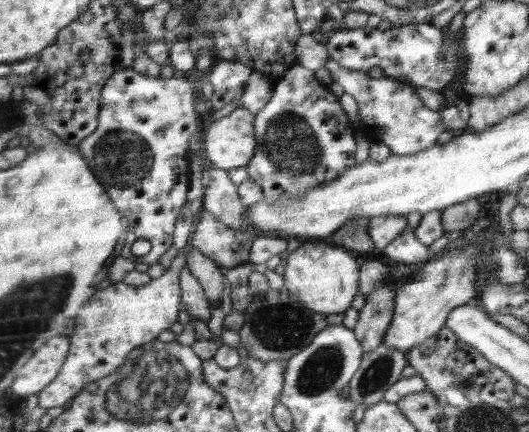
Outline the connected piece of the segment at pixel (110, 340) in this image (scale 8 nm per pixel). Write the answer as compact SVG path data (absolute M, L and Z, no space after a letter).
M188 246L179 250L172 266L166 273L153 280L145 286L128 285L128 283L112 283L101 291L95 291L93 299L82 309L79 315L77 328L71 337L73 349L70 351L69 359L62 369L61 375L51 383L39 396L39 405L46 409L62 407L70 401L74 401L82 391L86 390L88 385L110 379L112 377L122 377L121 370L125 366L131 365L131 355L138 348L146 346L148 343L158 340L158 337L172 329L172 325L180 322L181 312L183 311L184 292L182 287L182 271L186 269L189 262L189 252L192 247Z

